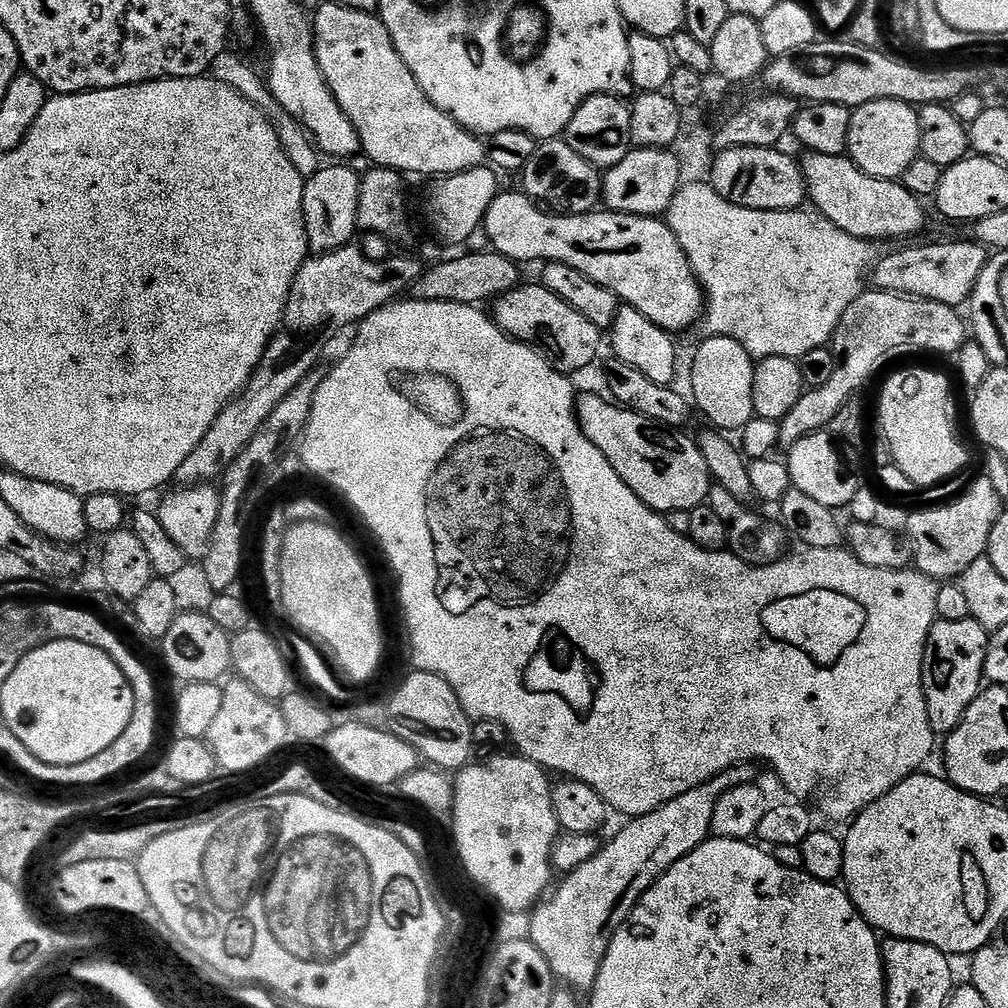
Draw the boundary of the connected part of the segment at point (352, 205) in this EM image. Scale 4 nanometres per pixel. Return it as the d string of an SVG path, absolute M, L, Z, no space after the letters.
M344 162L329 164L332 164L329 168L318 169L304 181L304 225L309 249L316 254L351 245L352 235L358 232L361 173L347 168Z

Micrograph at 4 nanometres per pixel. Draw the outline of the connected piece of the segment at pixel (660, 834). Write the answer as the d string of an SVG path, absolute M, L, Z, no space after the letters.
M752 762L736 764L730 770L718 774L710 782L706 782L702 786L694 786L694 790L686 790L686 794L678 794L678 798L658 806L658 810L645 816L629 819L628 825L609 844L607 841L601 847L600 852L594 854L594 858L590 858L590 862L582 862L582 866L578 866L578 870L567 873L561 879L564 881L560 885L558 885L559 883L555 885L557 888L556 893L554 893L555 888L551 893L552 900L545 899L536 905L531 913L533 916L530 939L534 946L538 946L538 950L542 950L546 962L552 967L553 977L559 983L560 980L564 983L561 985L580 994L591 990L598 978L598 970L606 958L606 950L610 946L614 934L626 922L626 918L632 913L634 906L642 898L642 894L646 894L646 890L650 890L652 883L658 878L662 878L662 874L666 874L666 870L670 870L670 866L674 866L674 862L686 858L686 854L690 854L699 844L704 843L712 836L714 806L718 802L718 798L722 798L722 794L726 794L726 790L753 783L757 779L756 768L757 765Z

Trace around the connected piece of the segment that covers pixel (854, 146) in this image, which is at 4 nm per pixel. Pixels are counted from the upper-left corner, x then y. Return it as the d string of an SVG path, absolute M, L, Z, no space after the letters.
M876 100L859 105L850 118L847 155L866 174L883 180L900 180L906 166L920 155L917 109L900 100Z

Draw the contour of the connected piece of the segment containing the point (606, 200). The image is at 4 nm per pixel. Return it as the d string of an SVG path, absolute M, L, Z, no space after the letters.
M634 148L622 162L603 173L601 197L603 205L613 212L657 217L671 209L679 187L679 160L675 151L668 148Z

